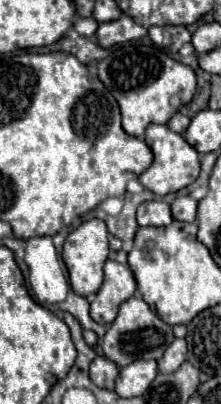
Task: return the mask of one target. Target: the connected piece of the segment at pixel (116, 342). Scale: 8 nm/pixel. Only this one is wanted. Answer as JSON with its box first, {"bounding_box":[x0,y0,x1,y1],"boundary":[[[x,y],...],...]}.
{"bounding_box":[102,295,174,367],"boundary":[[[134,295],[120,305],[118,317],[108,327],[108,331],[102,339],[102,351],[104,351],[106,359],[114,361],[118,367],[124,367],[138,359],[160,359],[164,355],[164,349],[172,341],[174,341],[172,327],[168,323],[160,321],[160,317],[144,303],[144,299],[140,295]]]}

